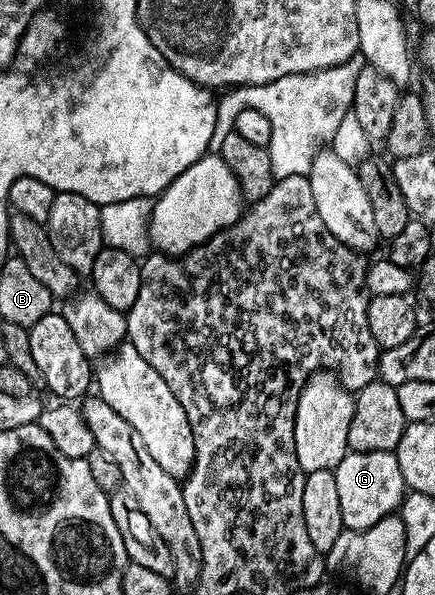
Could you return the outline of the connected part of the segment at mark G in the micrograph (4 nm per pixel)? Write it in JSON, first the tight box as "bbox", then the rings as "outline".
{"bbox":[334,451,407,530],"outline":[[[394,451],[347,452],[334,468],[340,498],[340,519],[343,530],[376,527],[380,519],[397,514],[407,495],[404,475],[400,475],[398,454]]]}

